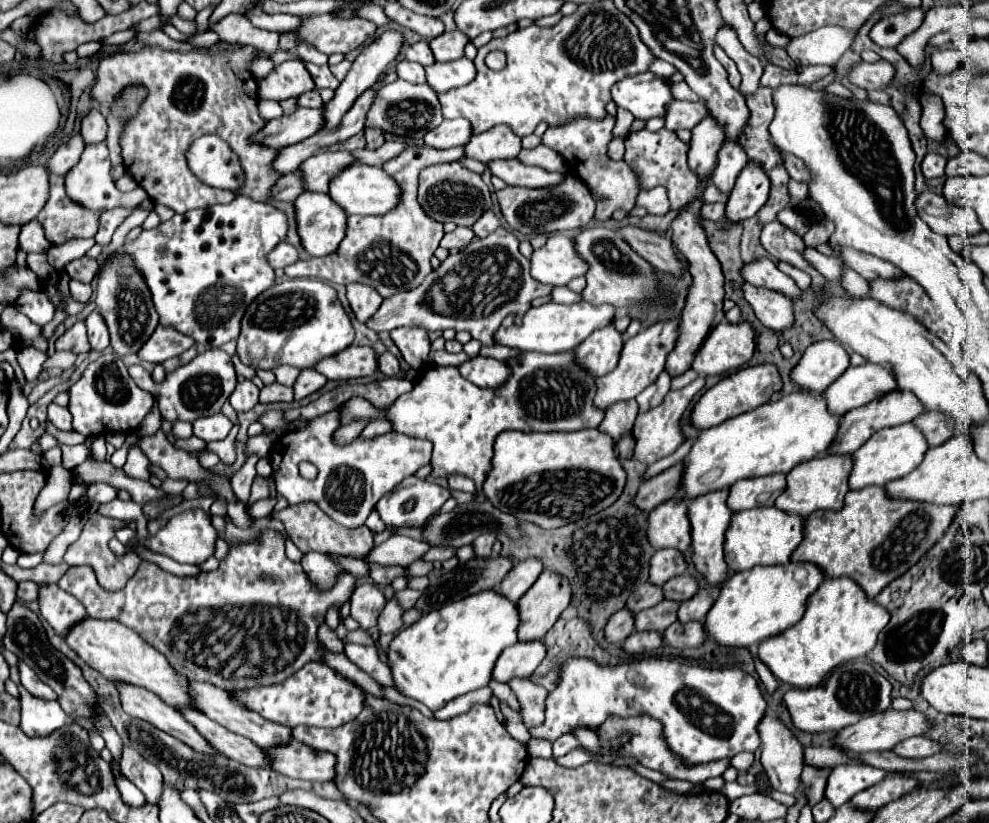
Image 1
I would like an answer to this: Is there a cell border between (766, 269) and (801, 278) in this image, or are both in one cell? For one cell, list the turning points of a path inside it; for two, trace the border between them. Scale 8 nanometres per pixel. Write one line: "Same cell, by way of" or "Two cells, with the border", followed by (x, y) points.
Two cells, with the border (779, 264), (782, 271), (787, 276), (790, 276), (797, 283), (797, 286), (804, 291)

